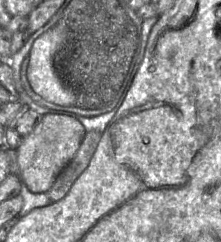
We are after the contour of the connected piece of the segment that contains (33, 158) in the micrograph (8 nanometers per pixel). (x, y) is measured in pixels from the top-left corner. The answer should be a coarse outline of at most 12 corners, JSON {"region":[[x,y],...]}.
{"region":[[46,114],[17,148],[19,177],[46,193],[85,136]]}

